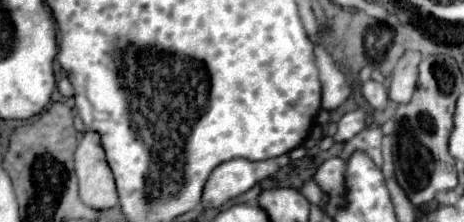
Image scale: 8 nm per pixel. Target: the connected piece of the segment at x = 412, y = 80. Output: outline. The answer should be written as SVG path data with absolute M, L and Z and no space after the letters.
M409 51L397 63L397 67L393 71L391 87L389 87L389 99L393 103L403 105L403 103L411 101L411 95L413 95L415 85L417 85L417 65L419 65L419 61L421 61L421 55Z

